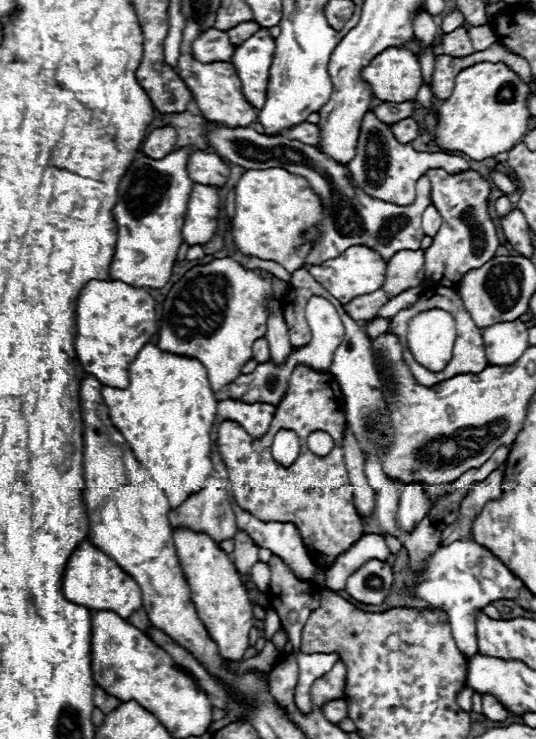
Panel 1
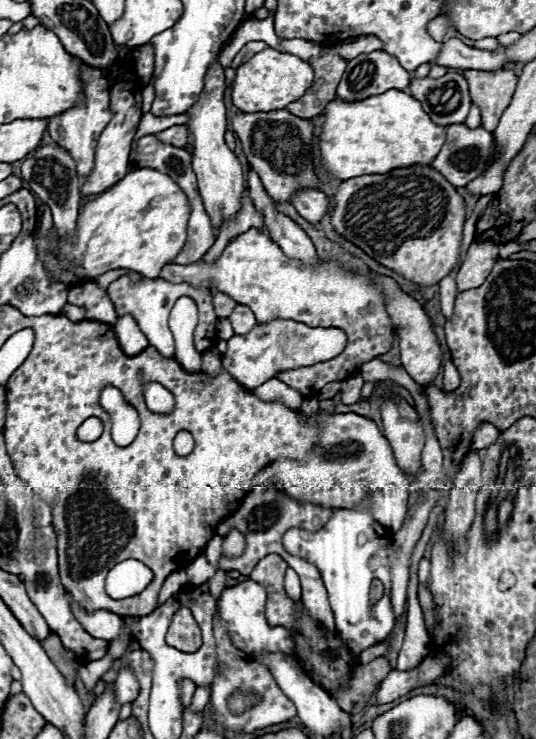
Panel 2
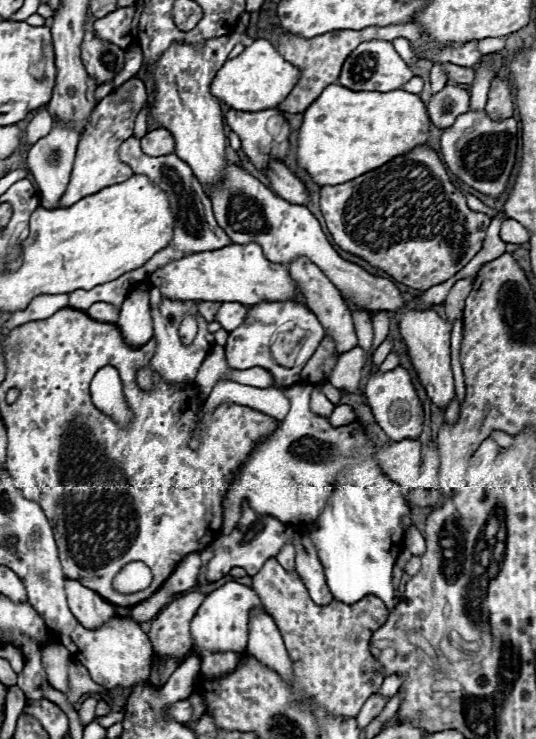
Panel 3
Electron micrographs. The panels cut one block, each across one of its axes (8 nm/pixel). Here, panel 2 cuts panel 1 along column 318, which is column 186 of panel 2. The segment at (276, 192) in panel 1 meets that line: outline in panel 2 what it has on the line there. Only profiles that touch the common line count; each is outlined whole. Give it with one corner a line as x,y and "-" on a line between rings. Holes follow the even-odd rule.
140,168
126,174
98,198
80,206
74,240
58,236
56,230
36,236
38,260
42,262
50,282
58,282
62,272
70,272
82,282
118,268
140,272
144,278
158,278
162,266
170,264
186,242
188,216
190,204
178,184
162,172
-
52,246
56,246
70,264
62,266
54,256

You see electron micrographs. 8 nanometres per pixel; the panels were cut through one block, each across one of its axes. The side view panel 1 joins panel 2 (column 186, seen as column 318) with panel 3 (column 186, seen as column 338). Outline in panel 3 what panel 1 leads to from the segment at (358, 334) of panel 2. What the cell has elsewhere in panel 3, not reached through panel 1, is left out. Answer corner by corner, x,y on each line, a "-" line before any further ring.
230,244
220,250
196,252
180,260
156,268
148,276
150,286
156,286
164,298
170,300
204,300
204,302
240,302
258,304
262,300
292,300
302,296
300,286
290,278
288,268
270,262
262,248
250,244

